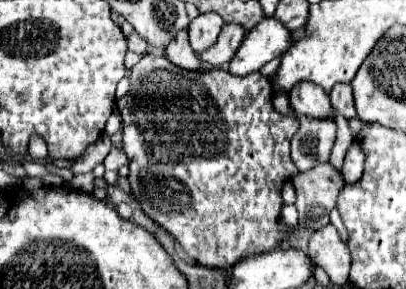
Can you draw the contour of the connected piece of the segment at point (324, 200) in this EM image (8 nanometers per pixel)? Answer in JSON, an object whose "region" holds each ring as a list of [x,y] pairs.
{"region":[[[319,164],[309,172],[299,172],[289,178],[295,188],[295,208],[299,212],[299,226],[317,230],[329,224],[329,212],[335,208],[337,196],[345,182],[329,164]]]}

